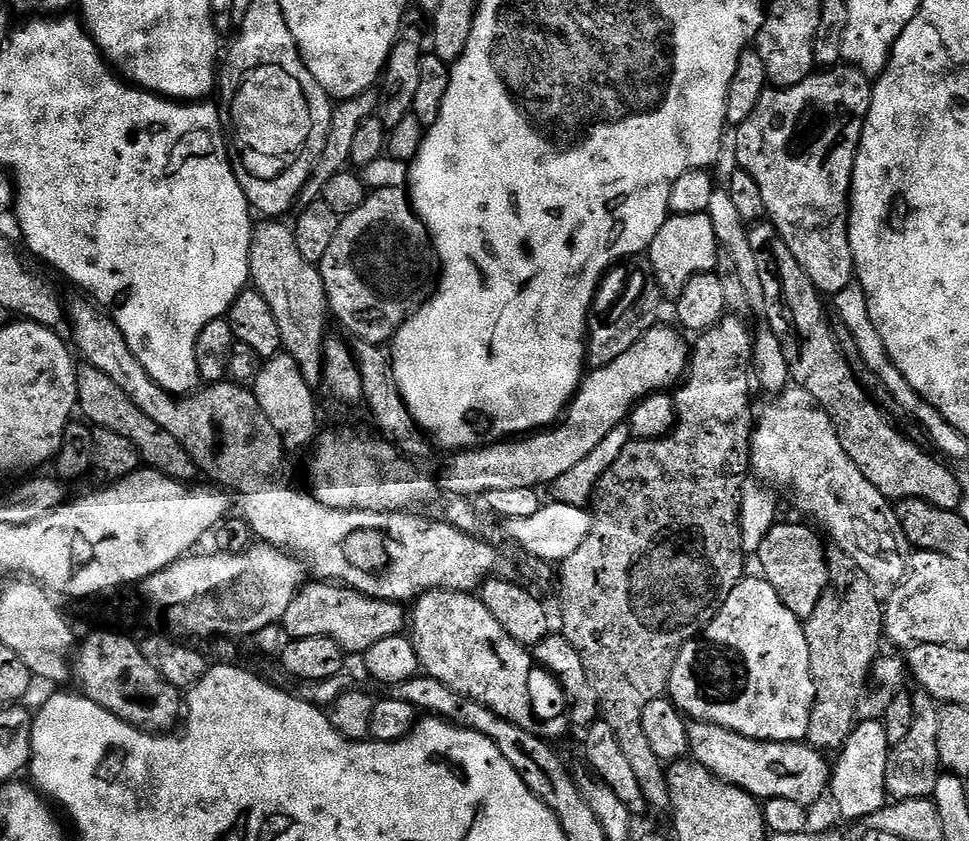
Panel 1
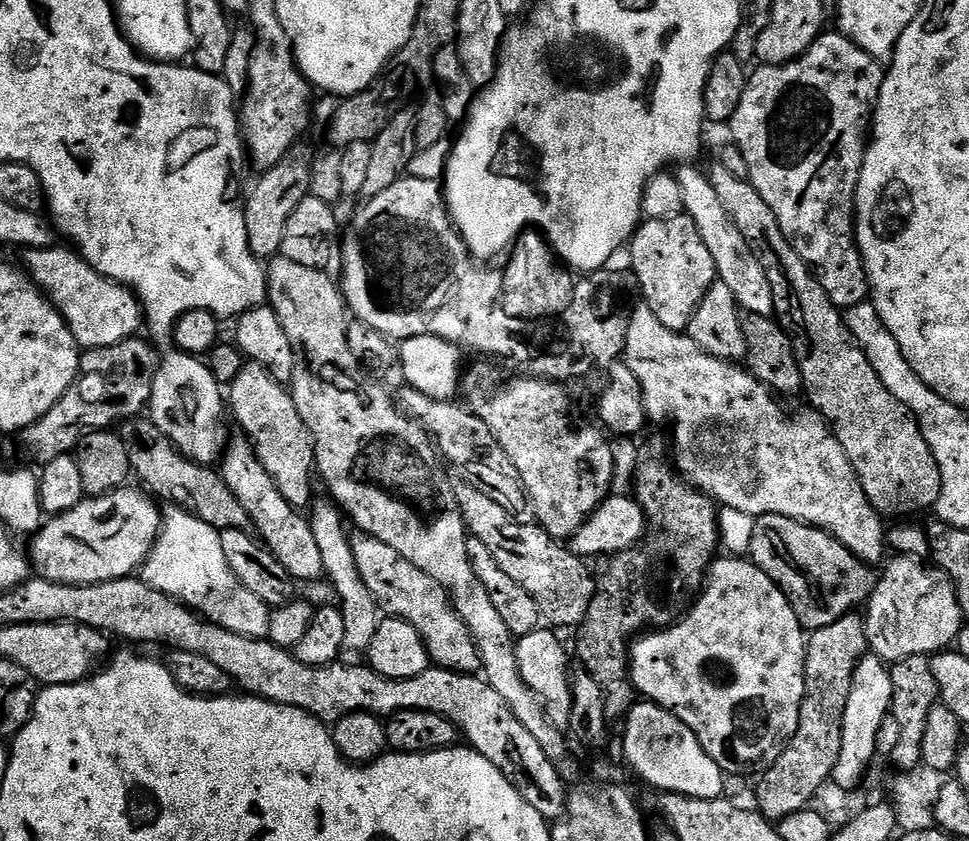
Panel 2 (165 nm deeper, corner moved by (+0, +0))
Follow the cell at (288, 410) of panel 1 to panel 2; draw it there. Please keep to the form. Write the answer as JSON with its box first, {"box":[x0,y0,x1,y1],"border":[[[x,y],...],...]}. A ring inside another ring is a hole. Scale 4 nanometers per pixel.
{"box":[310,499,382,653],"border":[[[317,499],[311,507],[310,523],[314,542],[318,542],[318,550],[322,550],[322,564],[326,580],[332,583],[336,591],[338,606],[342,610],[342,619],[346,622],[346,638],[344,639],[344,652],[367,653],[370,642],[374,642],[374,634],[378,630],[382,613],[376,604],[374,594],[366,590],[366,582],[362,582],[362,574],[358,574],[358,562],[354,562],[350,532],[344,529],[345,517],[341,509],[331,499]]]}

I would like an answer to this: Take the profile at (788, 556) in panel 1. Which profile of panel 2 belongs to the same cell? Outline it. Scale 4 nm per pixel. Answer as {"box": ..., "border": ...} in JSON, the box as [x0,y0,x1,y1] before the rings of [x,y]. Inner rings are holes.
{"box":[748,516,878,633],"border":[[[785,516],[756,517],[748,556],[786,594],[798,622],[809,633],[855,613],[859,604],[867,605],[878,579],[869,565],[829,532]]]}

